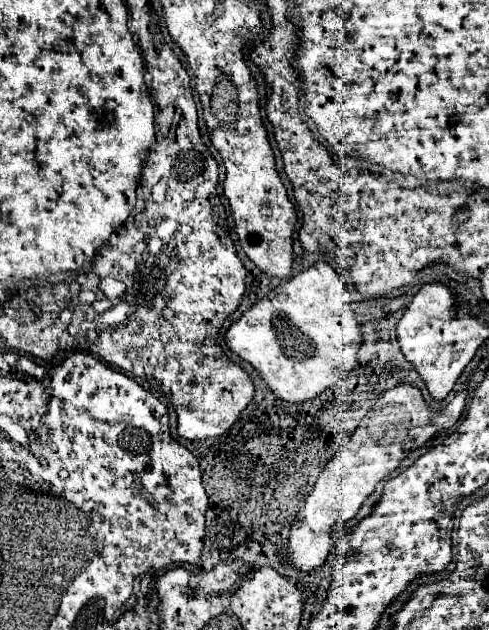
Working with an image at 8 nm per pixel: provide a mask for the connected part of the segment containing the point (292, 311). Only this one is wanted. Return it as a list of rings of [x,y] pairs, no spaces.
[[[317,261],[253,303],[229,327],[225,341],[259,371],[279,399],[301,403],[315,399],[355,367],[363,331],[341,275],[329,263]]]

